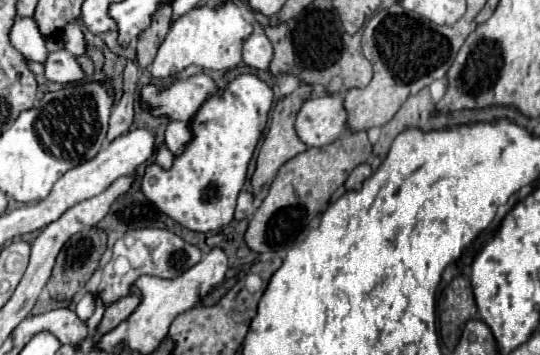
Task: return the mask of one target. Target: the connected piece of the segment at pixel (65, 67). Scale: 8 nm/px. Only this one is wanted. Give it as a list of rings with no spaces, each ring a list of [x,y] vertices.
[[[51,52],[49,60],[45,62],[45,76],[51,82],[59,84],[71,84],[85,78],[85,72],[77,64],[75,56],[69,52]]]

